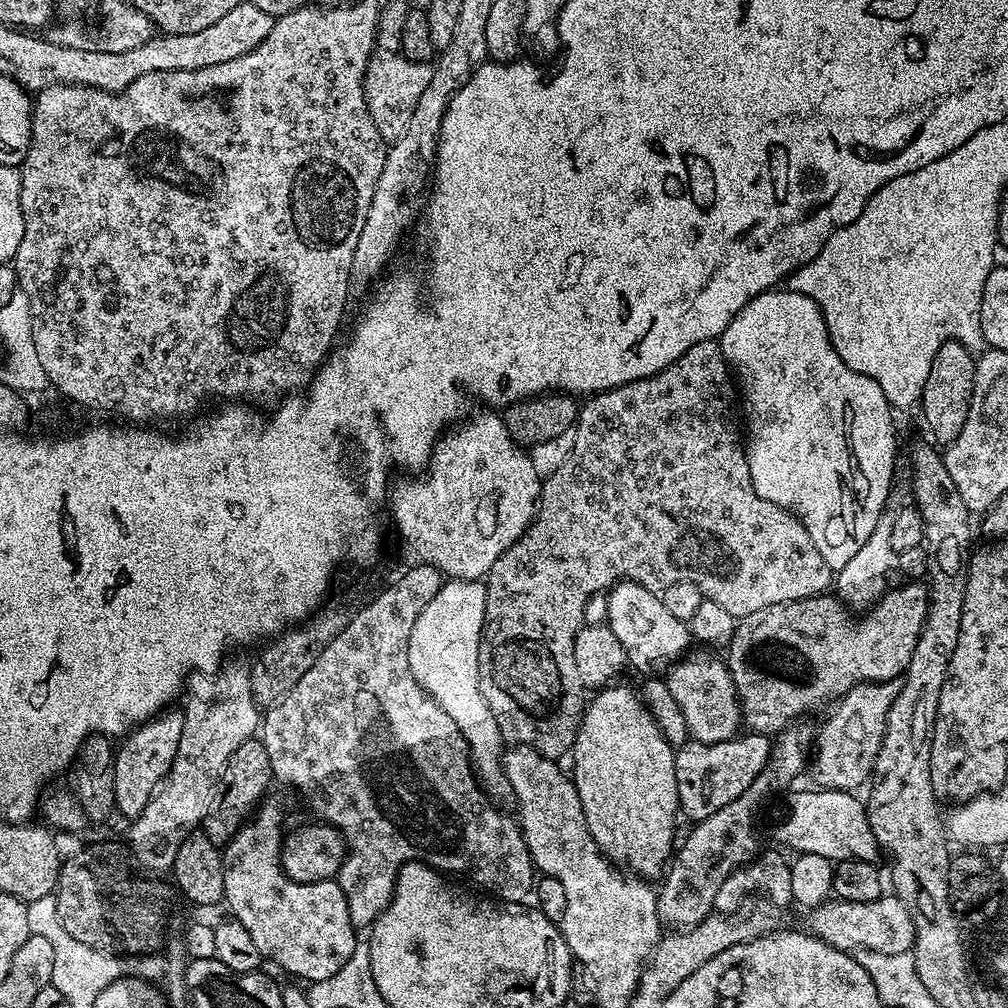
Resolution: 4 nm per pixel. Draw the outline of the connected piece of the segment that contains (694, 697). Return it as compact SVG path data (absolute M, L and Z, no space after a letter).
M681 659L672 665L666 673L670 686L670 694L674 694L678 707L686 718L686 726L691 739L707 744L717 744L730 740L742 728L740 701L736 698L736 687L732 675L728 673L728 665L720 660L688 660Z

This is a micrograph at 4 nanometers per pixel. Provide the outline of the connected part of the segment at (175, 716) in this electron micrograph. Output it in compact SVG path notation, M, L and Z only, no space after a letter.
M165 710L140 727L133 728L119 741L115 749L113 762L115 811L128 816L127 818L140 816L146 810L146 804L150 802L160 781L164 779L174 762L174 754L178 750L178 738L182 738L184 713L180 710L172 711Z

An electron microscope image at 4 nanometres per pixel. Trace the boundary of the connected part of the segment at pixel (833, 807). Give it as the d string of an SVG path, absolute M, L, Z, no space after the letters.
M811 788L812 790L794 790L786 798L788 814L782 824L775 830L777 840L793 853L819 854L827 860L839 862L842 860L870 861L877 863L882 856L880 844L874 838L870 828L867 807L856 798L856 794L845 790L830 790Z

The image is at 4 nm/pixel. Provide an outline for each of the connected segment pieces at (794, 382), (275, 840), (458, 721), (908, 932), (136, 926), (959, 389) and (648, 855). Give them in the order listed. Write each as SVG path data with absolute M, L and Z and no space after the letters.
M773 290L758 294L726 326L726 330L718 338L718 343L724 359L734 369L735 379L738 381L738 392L742 397L742 416L748 419L748 432L746 428L746 455L750 466L750 478L754 482L754 490L766 502L774 502L782 506L793 516L798 517L806 534L810 534L810 542L818 546L818 554L826 562L826 566L838 570L854 558L854 553L860 549L870 538L874 526L878 526L878 518L886 510L884 504L888 500L888 491L892 488L892 471L896 468L896 428L892 425L894 409L889 404L886 394L882 394L882 386L874 382L866 374L858 374L858 370L850 370L846 362L834 350L831 340L828 338L828 323L824 315L820 313L820 306L806 294L798 294L791 290Z
M268 798L252 813L234 834L234 838L223 845L224 857L224 899L228 904L231 919L242 922L246 931L258 946L261 957L272 964L277 964L284 972L297 976L305 982L329 978L349 961L355 952L358 941L358 929L350 920L350 906L346 894L342 894L335 879L322 882L294 882L285 874L280 864L280 847L286 835L284 828L284 808L278 801Z
M445 579L444 585L426 602L426 606L414 618L410 630L410 642L408 643L408 661L410 672L422 686L422 690L431 696L450 718L454 718L454 726L466 738L468 754L472 758L472 771L476 773L476 779L480 781L480 787L488 793L489 797L508 796L512 787L504 773L504 754L506 742L500 736L500 727L494 718L494 710L486 702L486 698L480 689L480 675L478 674L478 650L480 649L480 633L484 631L484 615L486 614L486 590L484 580L453 580Z
M881 894L874 902L829 898L807 913L811 935L845 950L874 950L882 954L911 953L914 924L906 906L894 894Z
M92 844L89 848L74 853L69 860L67 857L61 863L54 895L58 922L62 922L62 930L66 930L70 938L90 946L90 950L135 958L155 953L159 949L156 947L163 942L164 927L168 924L168 903L172 900L173 889L168 889L160 878L139 880L138 877L132 876L131 870L128 869L129 857L125 853L124 856L116 844Z
M947 340L939 347L926 376L923 394L918 401L919 408L922 408L924 422L933 437L930 438L937 445L952 444L954 438L962 432L966 416L969 414L969 404L972 401L975 373L975 357L968 348L956 340Z
M616 686L599 689L593 695L596 697L587 701L583 721L572 743L570 756L576 759L576 769L571 769L570 775L586 814L586 826L601 852L629 873L644 878L659 877L674 850L672 835L676 832L676 816L680 812L678 786L674 778L676 754L656 725L656 719L644 707L643 699L628 688L612 687Z

